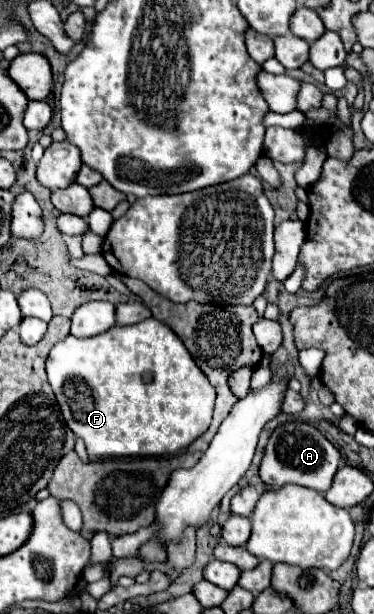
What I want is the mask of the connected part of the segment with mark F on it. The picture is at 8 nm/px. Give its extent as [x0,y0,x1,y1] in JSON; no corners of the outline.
[46,318,214,460]

